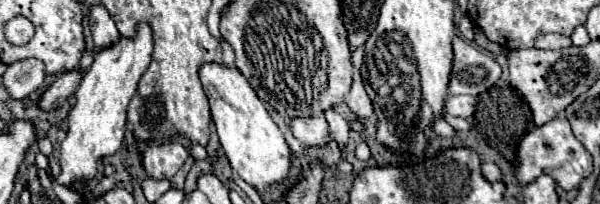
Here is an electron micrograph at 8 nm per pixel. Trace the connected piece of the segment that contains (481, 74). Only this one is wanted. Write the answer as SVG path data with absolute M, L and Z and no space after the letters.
M454 37L454 65L448 81L448 95L480 95L488 91L500 77L500 65L490 57L466 43L462 37Z

